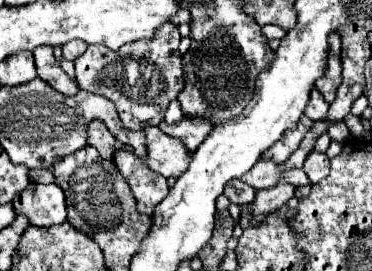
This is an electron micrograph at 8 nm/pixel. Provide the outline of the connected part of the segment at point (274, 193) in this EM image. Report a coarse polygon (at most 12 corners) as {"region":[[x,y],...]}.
{"region":[[279,182],[257,190],[249,220],[261,224],[293,198],[295,186]]}

